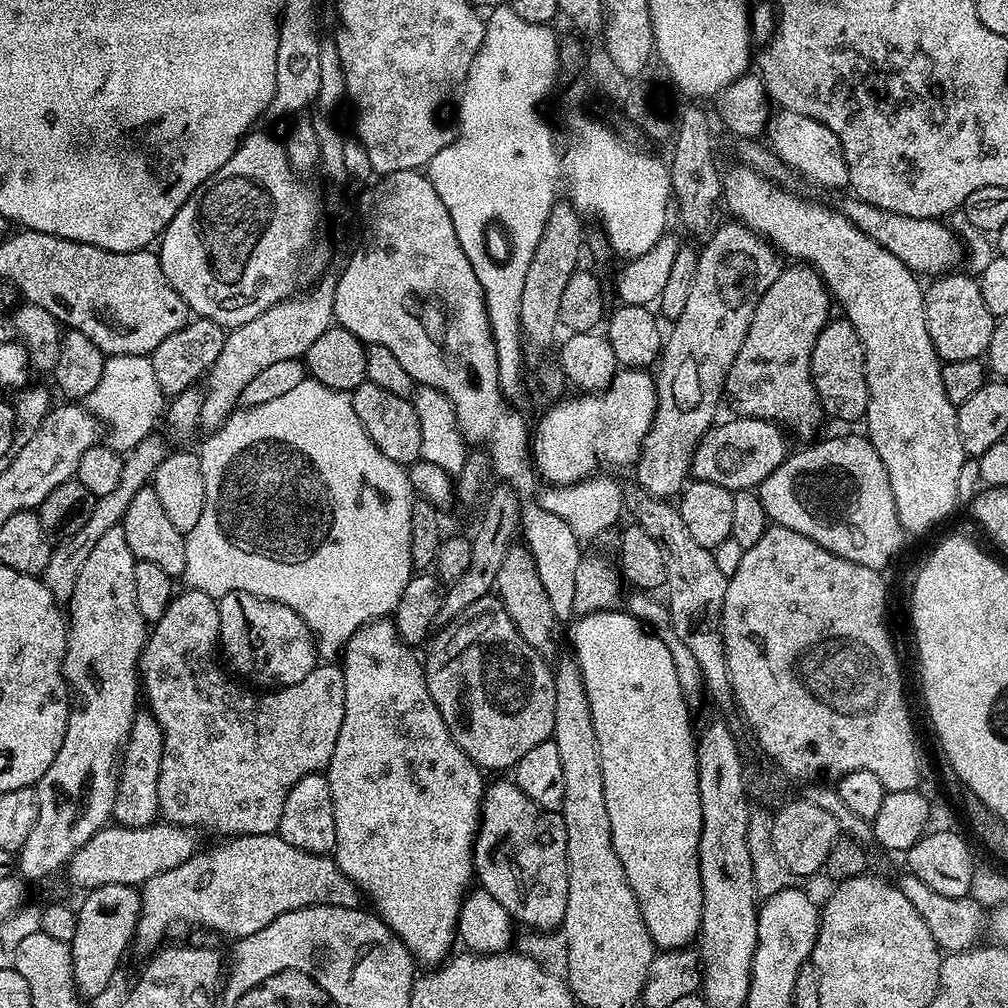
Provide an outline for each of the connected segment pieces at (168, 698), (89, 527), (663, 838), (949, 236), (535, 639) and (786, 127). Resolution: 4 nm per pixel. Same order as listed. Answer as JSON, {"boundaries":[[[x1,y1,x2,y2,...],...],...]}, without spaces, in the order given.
{"boundaries":[[[184,590,184,593,173,595,170,606,166,606,166,614,162,614,162,618,158,618,151,625,148,639,144,642,144,652,140,656,140,678,142,681,142,696,148,704,147,711,152,713,153,718,158,722,158,726,162,730,162,738,164,739,164,753,162,754,162,770,158,770,158,802,160,803,160,816,169,824,177,824,180,828,191,828,193,830,201,830,205,828,208,832,221,832,221,837,231,838,233,836,257,836,258,834,273,835,279,829,280,819,282,818,282,806,286,806,286,794,290,794,290,790,294,786,294,782,298,782,302,778,306,778,306,774,314,774,315,772,324,772,330,762,330,754,334,754,334,746,338,742,338,730,342,730,342,714,346,714,346,678,344,677,343,667,336,662,320,662,317,663,314,670,310,670,310,674,306,674,306,678,302,678,302,682,294,682,293,684,285,684,277,687,275,690,264,690,260,697,256,697,251,692,251,687,245,686,239,679,233,678,227,671,226,673,220,669,221,661,218,659,218,645,220,642,220,605,213,597,207,596,204,592,194,592]],[[156,434,147,436,145,440,138,442,136,448,131,449,124,456,120,484,114,486,114,490,110,490,110,494,97,499,94,514,90,514,90,522,86,522,86,526,82,526,82,530,78,530,76,536,71,536,70,539,57,543,53,547,50,562,46,562,46,570,42,574,42,579,57,602,66,602,74,594,74,582,78,582,78,570,82,570,82,562,86,562,90,550,94,550,98,538,102,538,102,534,106,534,106,530,117,527,123,521,126,506,130,506,130,498,134,498,134,494,138,494,138,490,146,487,156,473,156,468,164,460,166,447,164,448,163,442,158,437,159,435]],[[625,610,592,612,576,618,572,624,572,648,576,651,574,659,580,668,582,682,586,686,586,698,590,702,590,714,594,720,594,734,598,738,598,754,602,762,602,786,606,790,606,814,610,814,610,834,612,845,618,854,618,862,622,862,622,870,626,870,626,878,640,903,646,930,650,930,650,938,657,949,687,948,697,939,702,918,702,878,698,862,698,846,702,834,702,802,698,794,697,733,694,728,692,732,693,713,688,707,681,687,678,686,673,659,670,658,665,643]],[[849,198,842,205,842,211,849,222,858,226,862,234,874,238,878,246,890,250,898,262,902,262,911,272,935,278,951,271,956,263,962,260,962,244,960,237,947,223,940,220,923,220,922,218,906,218,902,214,894,214,890,210,882,210,865,200]],[[512,546,509,549,502,566,499,567,494,592,495,595,500,595,497,596,499,603,503,604,504,612,510,622,514,622,518,634,522,634,522,638,526,638,526,642,530,642,530,646,534,646,534,650,538,650,541,656,551,657,551,652,556,648,555,642,552,641,552,631,558,624,558,617,554,614,554,606,550,606,550,598,546,598,546,590,538,579,534,558,527,547]],[[780,110,768,122,766,144,785,169,793,168,810,183,821,184,824,188,849,187,846,154,842,154,842,142,838,142,838,134,834,134,830,126,822,126,822,122,806,118,806,114]]]}

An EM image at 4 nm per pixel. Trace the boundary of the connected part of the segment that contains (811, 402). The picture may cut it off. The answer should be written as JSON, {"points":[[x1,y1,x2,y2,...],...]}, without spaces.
{"points":[[788,266,774,278,774,286,762,294,758,306,754,310,754,318,750,322,750,330,746,330,746,338,742,342,742,350,738,350,738,358,728,371,724,383,727,399,732,399,735,410,742,416,753,416,759,420,771,420,783,426,793,437,801,436,804,442,811,441,812,436,820,428,820,420,825,419,824,410,820,407,820,399,814,390,810,358,814,342,818,342,818,334,823,330,834,312,834,301,824,279,811,266]]}

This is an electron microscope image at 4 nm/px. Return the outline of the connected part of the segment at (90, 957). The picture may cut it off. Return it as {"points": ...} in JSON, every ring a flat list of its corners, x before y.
{"points":[[111,884,93,888,85,896,88,897,76,912,72,961,77,993,84,998,93,998,121,971,120,959,133,943,140,921,140,893,130,884]]}

